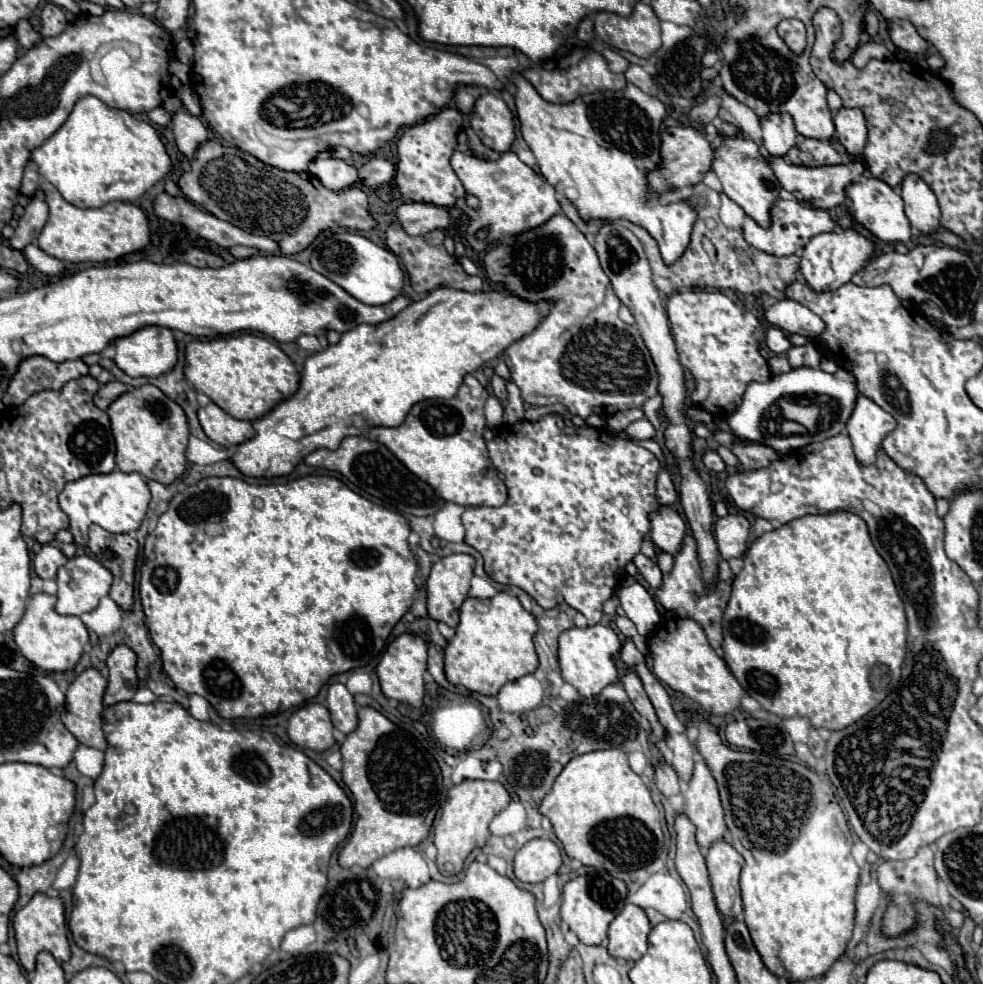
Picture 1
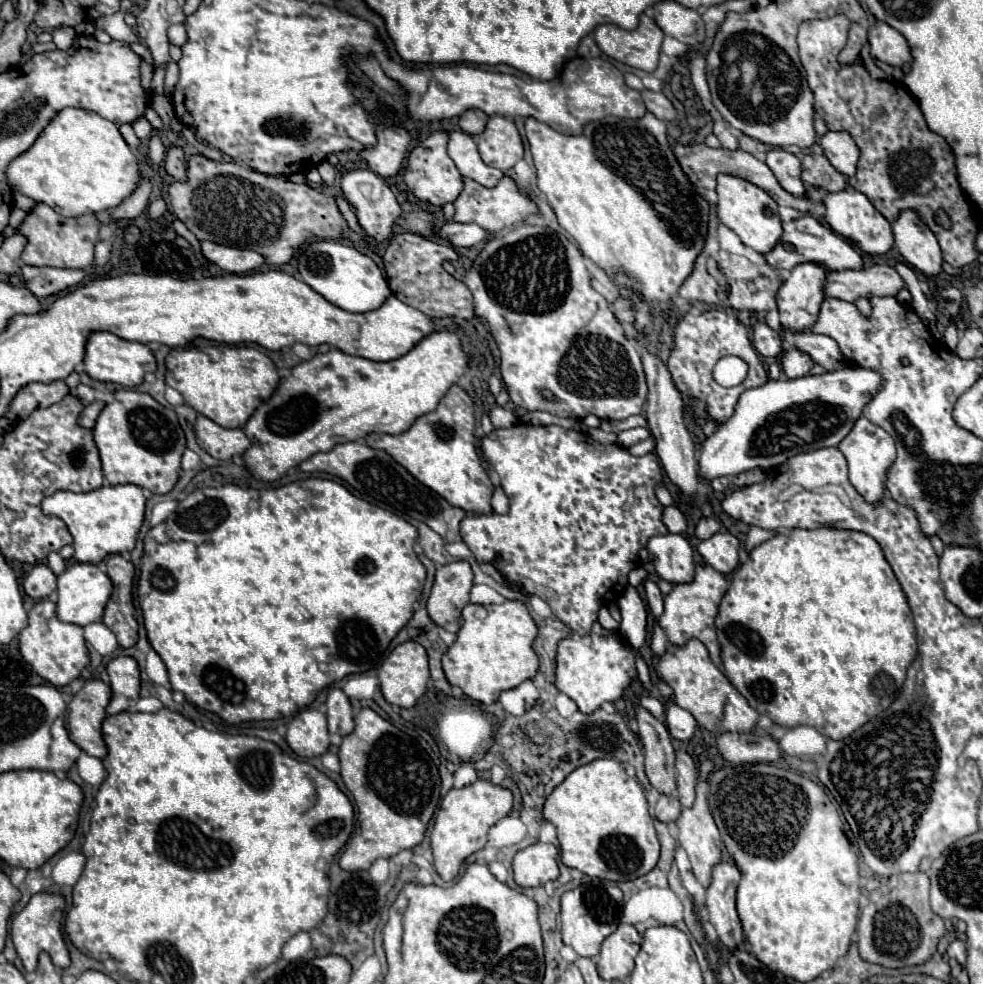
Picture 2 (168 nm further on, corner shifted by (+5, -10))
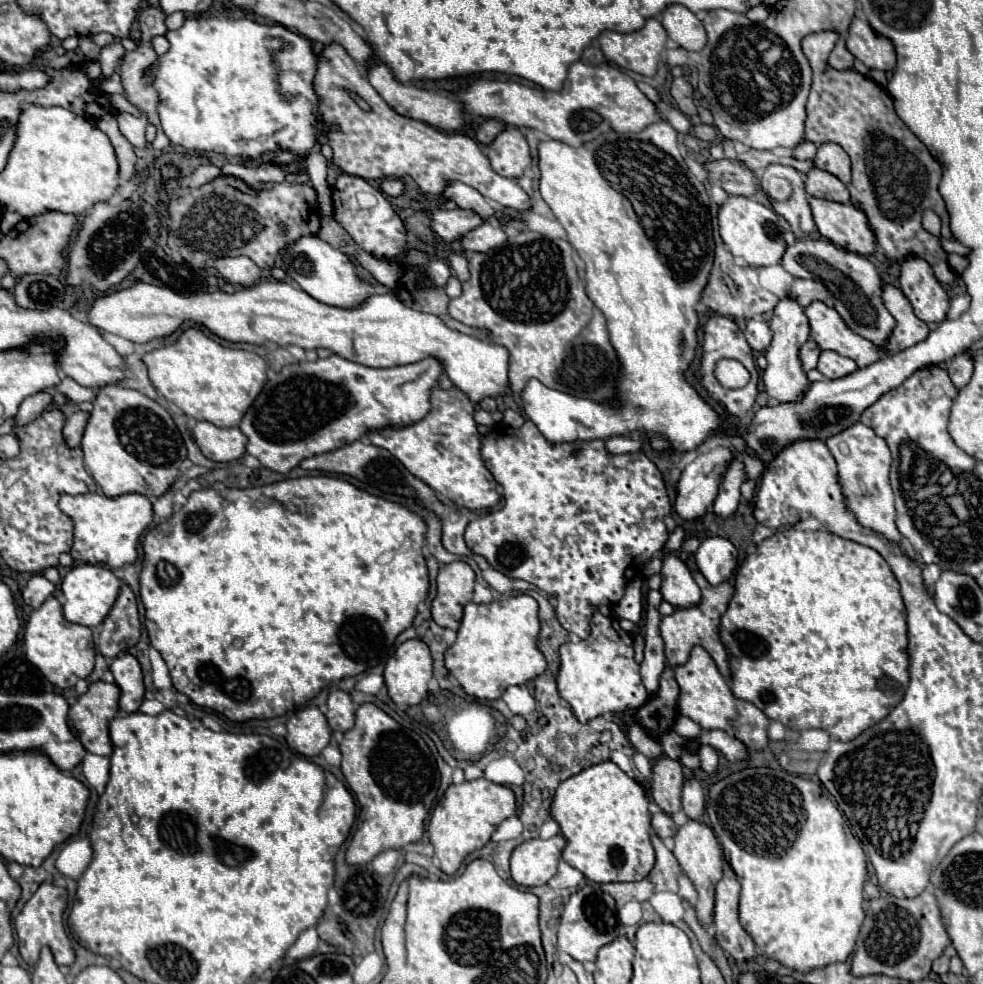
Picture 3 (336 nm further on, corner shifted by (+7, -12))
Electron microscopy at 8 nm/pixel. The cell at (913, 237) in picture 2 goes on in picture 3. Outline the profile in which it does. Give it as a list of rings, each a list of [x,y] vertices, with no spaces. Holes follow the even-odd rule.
[[[906,258],[900,274],[900,290],[914,314],[926,324],[938,324],[948,314],[948,294],[934,278],[930,266],[920,258]]]

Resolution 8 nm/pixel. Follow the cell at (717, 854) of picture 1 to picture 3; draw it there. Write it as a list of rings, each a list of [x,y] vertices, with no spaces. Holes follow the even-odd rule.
[[[724,876],[716,886],[716,906],[714,906],[714,926],[720,946],[736,962],[756,958],[756,946],[748,932],[738,922],[738,898],[740,882],[734,876]]]

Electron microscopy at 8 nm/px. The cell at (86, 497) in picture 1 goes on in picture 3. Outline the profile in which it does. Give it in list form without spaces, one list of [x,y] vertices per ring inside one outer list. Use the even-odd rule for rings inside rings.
[[[64,494],[60,498],[60,510],[74,520],[74,544],[70,550],[72,558],[110,568],[122,568],[136,560],[138,538],[154,518],[152,504],[142,494],[124,494],[118,498],[108,498],[104,494]]]

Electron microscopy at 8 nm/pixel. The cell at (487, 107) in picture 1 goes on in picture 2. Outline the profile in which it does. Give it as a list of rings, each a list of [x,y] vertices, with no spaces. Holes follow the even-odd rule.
[[[490,116],[486,122],[486,130],[474,136],[474,142],[482,160],[488,166],[504,172],[524,156],[522,138],[514,122],[506,116]]]

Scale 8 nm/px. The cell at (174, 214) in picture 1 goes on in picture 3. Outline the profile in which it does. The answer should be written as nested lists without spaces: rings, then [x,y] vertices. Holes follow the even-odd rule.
[[[246,256],[236,258],[222,258],[214,262],[214,268],[232,284],[238,286],[254,286],[260,280],[260,268]]]

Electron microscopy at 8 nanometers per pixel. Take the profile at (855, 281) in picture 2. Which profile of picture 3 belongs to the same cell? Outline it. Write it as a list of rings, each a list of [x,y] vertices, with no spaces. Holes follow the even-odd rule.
[[[794,280],[794,284],[788,288],[786,296],[796,300],[800,306],[808,306],[814,300],[826,300],[830,296],[830,292],[822,286],[822,282]]]

